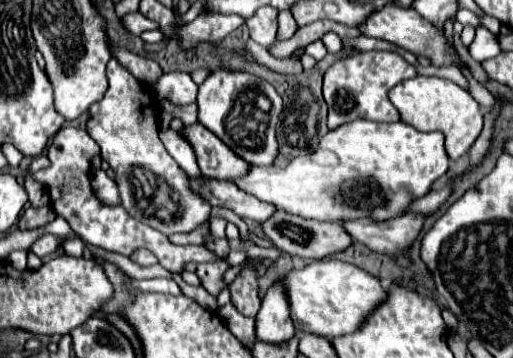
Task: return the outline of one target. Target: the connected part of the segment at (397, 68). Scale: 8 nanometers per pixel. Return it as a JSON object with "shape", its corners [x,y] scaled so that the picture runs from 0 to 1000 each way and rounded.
{"shape":[[[754,140],[696,145],[657,168],[637,190],[637,207],[630,218],[630,268],[641,296],[641,363],[696,330],[731,335],[731,341],[778,341],[778,313],[758,285],[754,257],[770,235],[805,218],[809,207],[813,207],[809,190],[793,179],[793,168],[782,151]]]}

